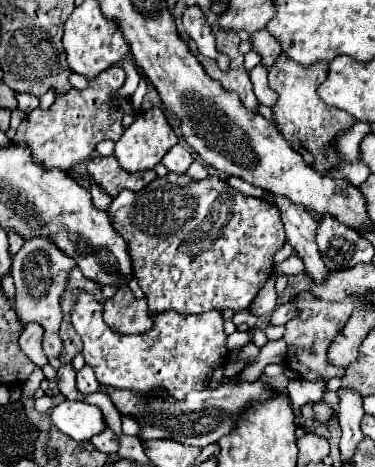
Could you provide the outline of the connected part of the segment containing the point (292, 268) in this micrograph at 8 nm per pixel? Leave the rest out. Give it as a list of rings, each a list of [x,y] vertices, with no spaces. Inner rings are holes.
[[[291,254],[285,262],[281,262],[281,264],[277,264],[275,266],[275,270],[273,270],[273,276],[279,276],[279,274],[299,274],[299,272],[303,272],[303,260],[297,256],[297,254]]]

